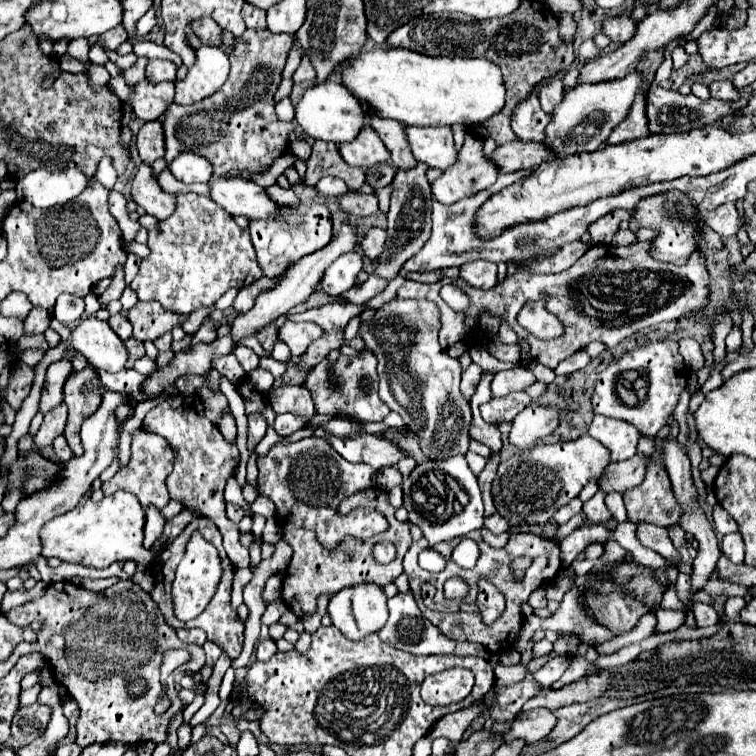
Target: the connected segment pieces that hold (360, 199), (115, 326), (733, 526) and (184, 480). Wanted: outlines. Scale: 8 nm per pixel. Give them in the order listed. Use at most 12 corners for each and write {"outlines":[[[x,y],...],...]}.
{"outlines":[[[376,194],[340,196],[340,208],[356,218],[378,212]],[[110,316],[110,328],[120,340],[132,338],[132,328],[126,316]],[[718,504],[714,506],[714,528],[720,534],[738,532],[730,520]],[[194,394],[144,418],[176,454],[170,498],[210,518],[236,568],[250,566],[222,490],[238,446],[206,420]]]}

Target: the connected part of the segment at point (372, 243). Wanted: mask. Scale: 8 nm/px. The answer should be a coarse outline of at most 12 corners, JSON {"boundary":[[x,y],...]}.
{"boundary":[[370,228],[358,242],[362,256],[376,260],[386,244],[386,232]]}

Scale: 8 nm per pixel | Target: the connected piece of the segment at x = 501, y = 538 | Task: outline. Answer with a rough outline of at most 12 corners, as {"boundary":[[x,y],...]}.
{"boundary":[[486,528],[480,530],[486,544],[500,548],[508,542],[508,532],[492,534]]}

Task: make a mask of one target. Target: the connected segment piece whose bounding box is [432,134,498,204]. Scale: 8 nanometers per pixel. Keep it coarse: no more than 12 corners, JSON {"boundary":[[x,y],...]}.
{"boundary":[[466,134],[458,164],[432,182],[442,204],[490,188],[498,168]]}

